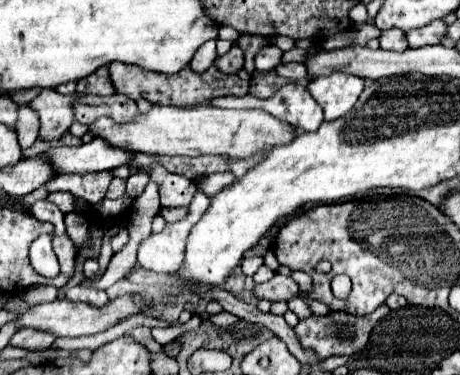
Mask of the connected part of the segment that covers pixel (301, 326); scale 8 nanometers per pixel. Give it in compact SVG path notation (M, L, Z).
M383 303L379 305L373 313L369 315L351 315L351 313L345 313L345 311L331 311L329 315L311 315L307 319L301 319L293 329L297 333L297 339L301 343L303 349L311 349L315 351L315 355L319 359L327 359L331 355L345 355L345 357L351 357L351 355L357 355L365 349L367 341L369 341L369 335L373 331L373 327L377 325L379 319L383 319L387 313L389 313L389 305Z

